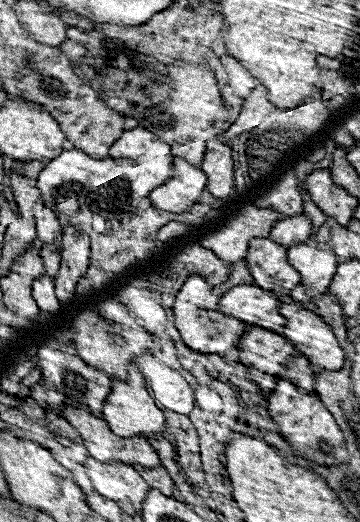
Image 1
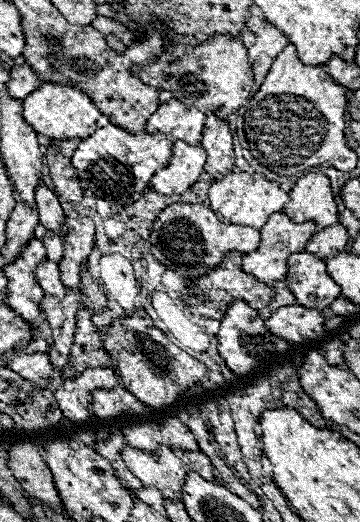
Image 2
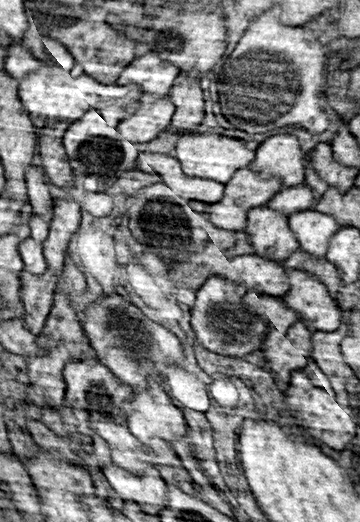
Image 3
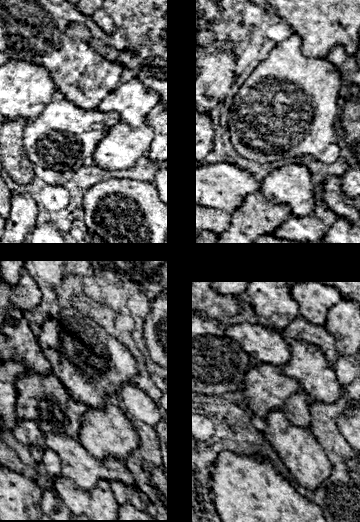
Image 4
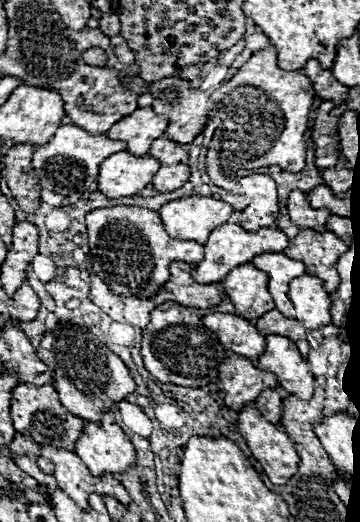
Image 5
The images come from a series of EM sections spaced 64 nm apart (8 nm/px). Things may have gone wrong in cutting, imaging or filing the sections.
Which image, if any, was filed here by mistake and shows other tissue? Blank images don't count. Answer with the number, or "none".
none

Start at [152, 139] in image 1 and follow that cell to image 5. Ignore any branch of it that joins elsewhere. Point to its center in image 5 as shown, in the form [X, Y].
[139, 130]

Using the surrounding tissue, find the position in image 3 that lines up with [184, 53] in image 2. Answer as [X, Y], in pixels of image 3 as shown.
[162, 9]

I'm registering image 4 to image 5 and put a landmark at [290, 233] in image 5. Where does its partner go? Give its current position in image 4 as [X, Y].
[329, 219]

